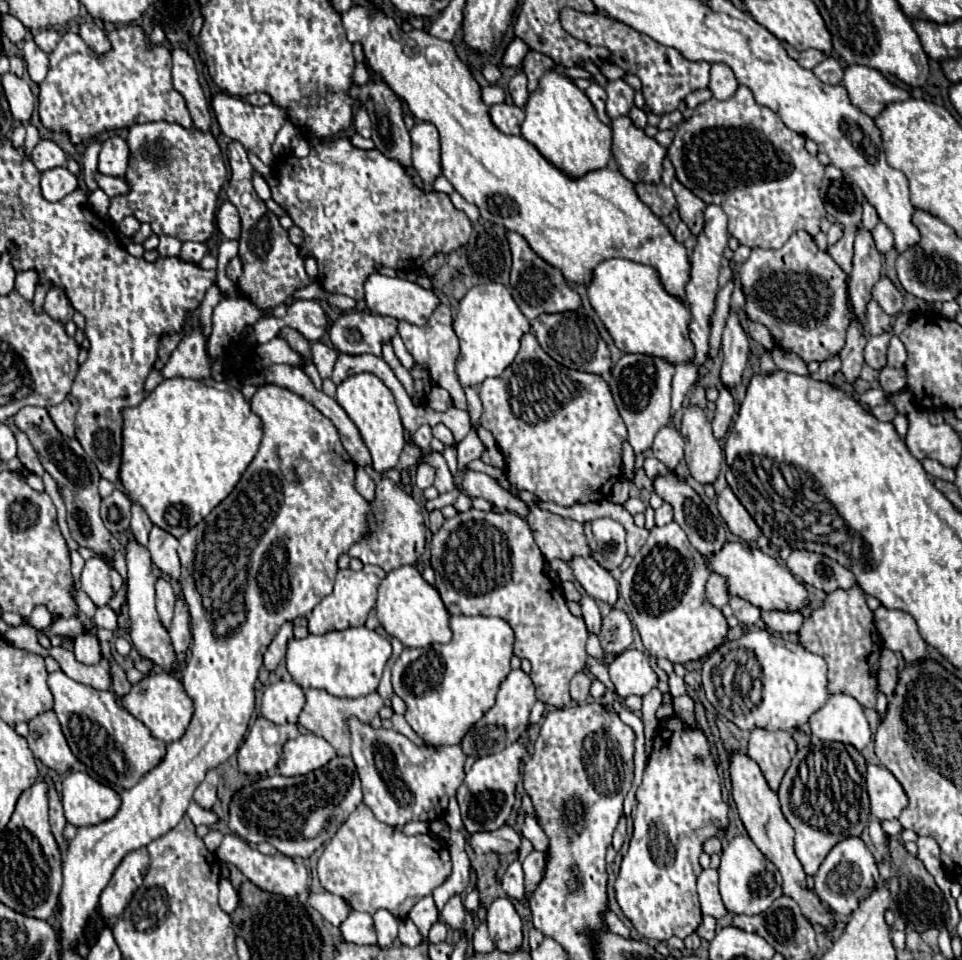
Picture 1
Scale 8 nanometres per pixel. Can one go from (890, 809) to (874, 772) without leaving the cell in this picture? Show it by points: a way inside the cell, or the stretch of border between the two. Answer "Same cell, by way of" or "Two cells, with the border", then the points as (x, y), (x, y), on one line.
Same cell, by way of (891, 805)

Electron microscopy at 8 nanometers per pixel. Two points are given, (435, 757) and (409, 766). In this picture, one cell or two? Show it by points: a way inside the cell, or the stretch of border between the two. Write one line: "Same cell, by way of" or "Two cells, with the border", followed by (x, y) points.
Same cell, by way of (436, 757), (438, 774)

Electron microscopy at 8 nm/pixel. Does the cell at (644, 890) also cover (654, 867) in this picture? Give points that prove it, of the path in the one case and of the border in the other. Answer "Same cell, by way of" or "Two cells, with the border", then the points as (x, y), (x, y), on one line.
Same cell, by way of (640, 881)

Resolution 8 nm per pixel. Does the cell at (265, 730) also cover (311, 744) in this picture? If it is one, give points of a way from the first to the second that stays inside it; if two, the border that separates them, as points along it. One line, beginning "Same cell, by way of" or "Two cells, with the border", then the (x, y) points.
Two cells, with the border (284, 746), (284, 744), (286, 744), (288, 740), (297, 738), (302, 733), (302, 731)

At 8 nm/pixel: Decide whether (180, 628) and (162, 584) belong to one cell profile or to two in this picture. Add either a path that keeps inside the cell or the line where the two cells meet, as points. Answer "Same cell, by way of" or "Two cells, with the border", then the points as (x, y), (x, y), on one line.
Two cells, with the border (168, 629), (170, 627), (171, 621), (173, 620), (175, 603), (177, 598)

